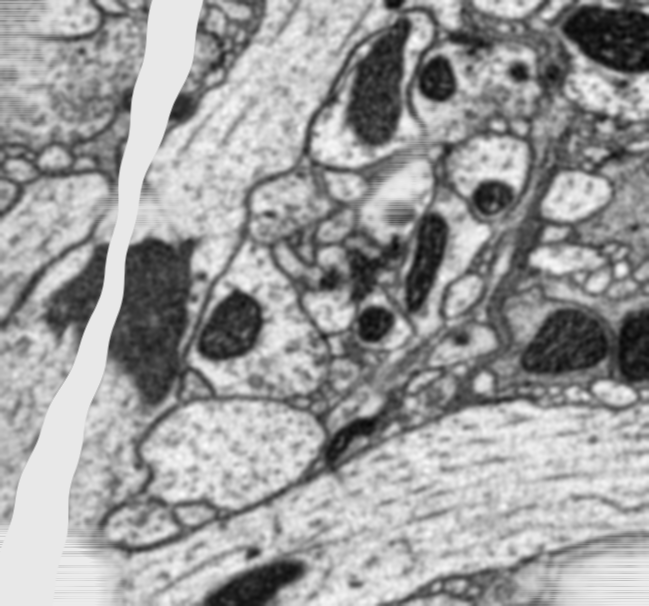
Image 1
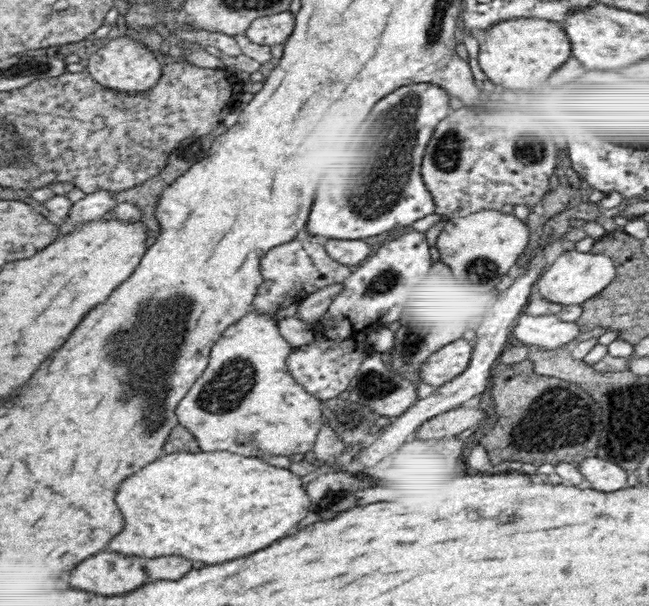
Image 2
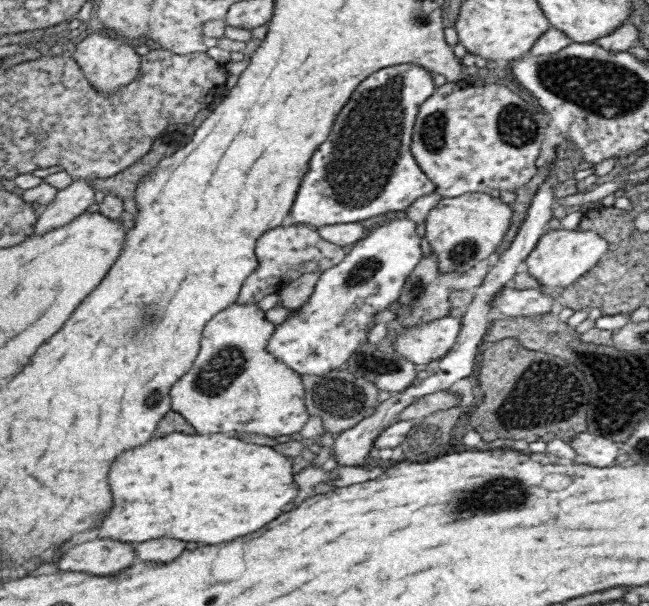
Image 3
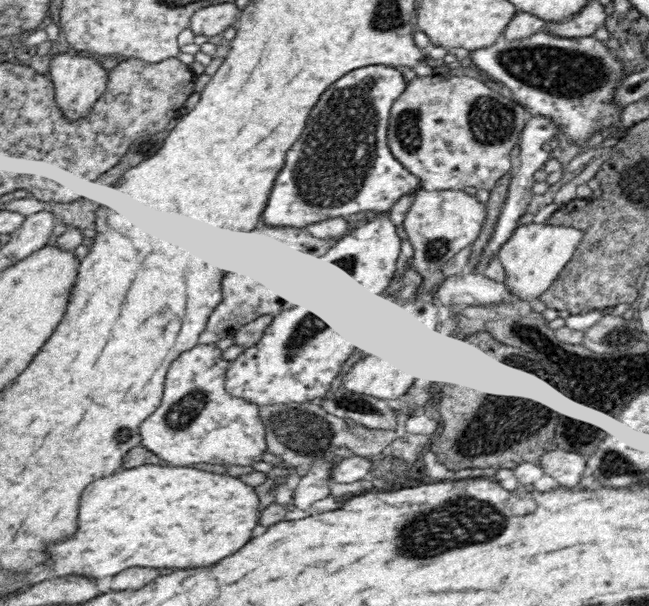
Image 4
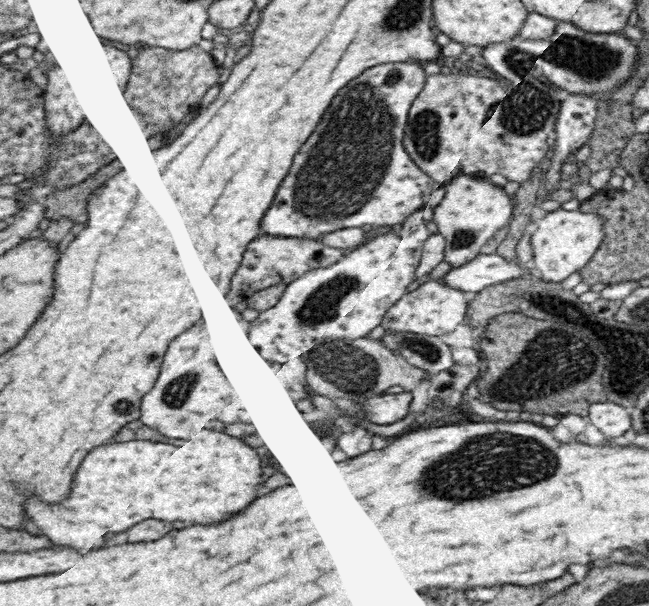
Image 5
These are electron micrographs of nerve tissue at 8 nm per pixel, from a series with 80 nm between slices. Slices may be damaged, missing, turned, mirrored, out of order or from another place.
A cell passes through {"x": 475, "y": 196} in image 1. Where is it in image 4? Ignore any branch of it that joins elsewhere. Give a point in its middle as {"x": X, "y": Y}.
{"x": 438, "y": 223}

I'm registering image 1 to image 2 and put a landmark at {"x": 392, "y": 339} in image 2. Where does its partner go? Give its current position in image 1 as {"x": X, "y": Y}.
{"x": 403, "y": 273}

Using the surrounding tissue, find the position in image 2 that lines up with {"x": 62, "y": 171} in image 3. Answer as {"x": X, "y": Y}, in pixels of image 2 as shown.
{"x": 76, "y": 185}

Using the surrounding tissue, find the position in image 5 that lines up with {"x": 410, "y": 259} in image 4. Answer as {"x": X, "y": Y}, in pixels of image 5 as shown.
{"x": 438, "y": 245}

